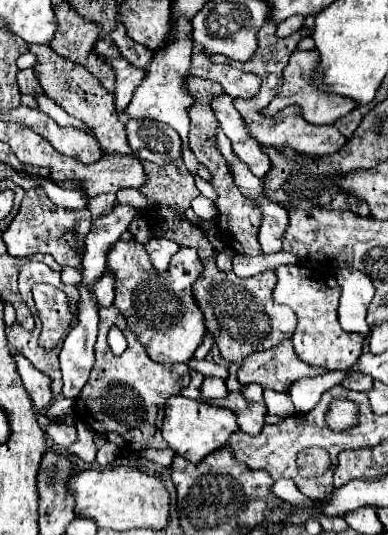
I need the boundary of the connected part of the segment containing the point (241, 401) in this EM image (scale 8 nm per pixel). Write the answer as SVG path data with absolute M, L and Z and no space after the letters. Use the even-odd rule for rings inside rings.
M232 391L230 395L226 395L226 399L210 399L208 403L234 409L236 415L238 415L240 431L244 431L244 433L248 433L248 435L258 435L260 429L264 427L266 405L264 405L262 401L260 401L260 403L246 401L240 391Z

